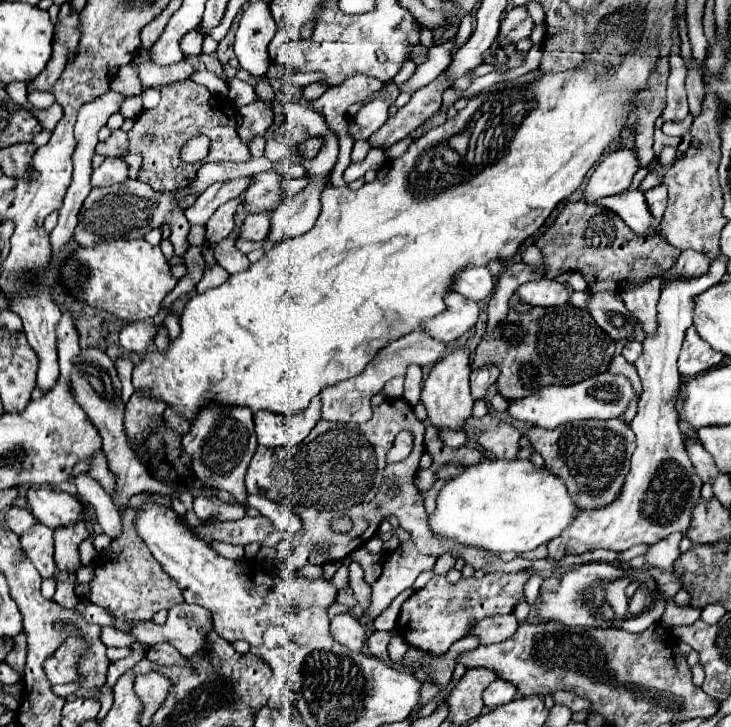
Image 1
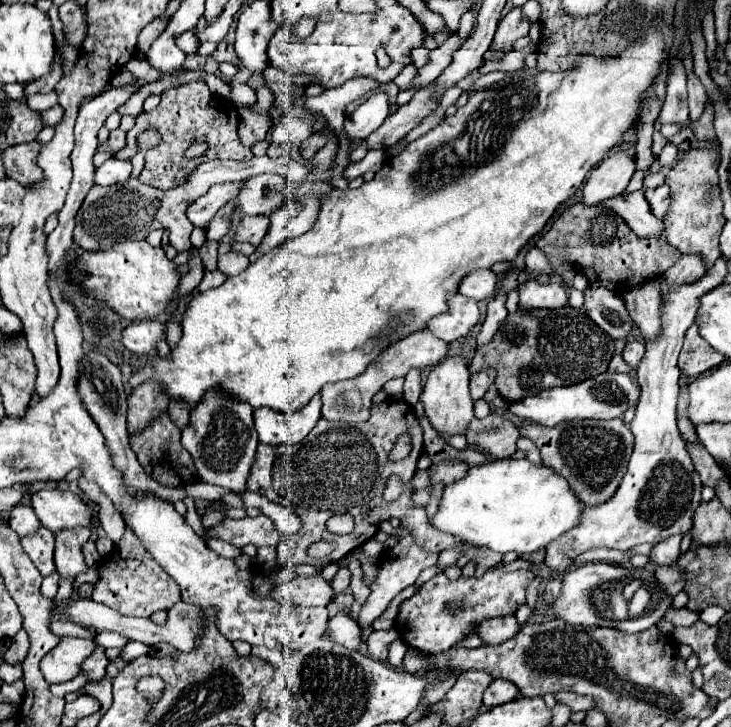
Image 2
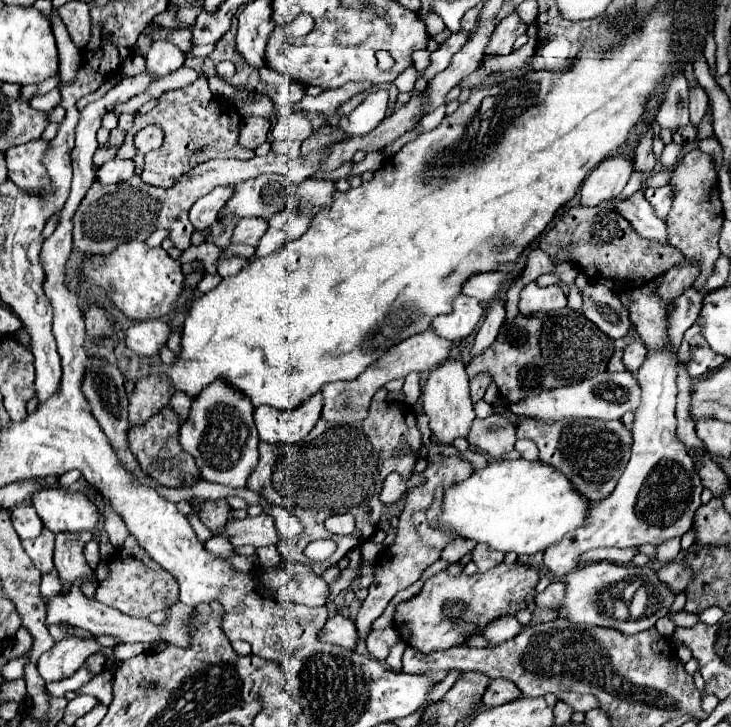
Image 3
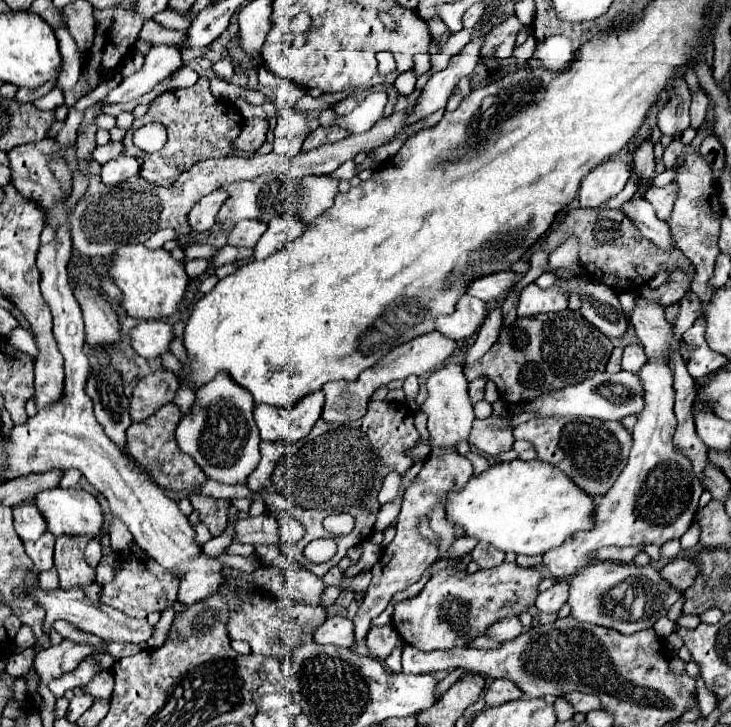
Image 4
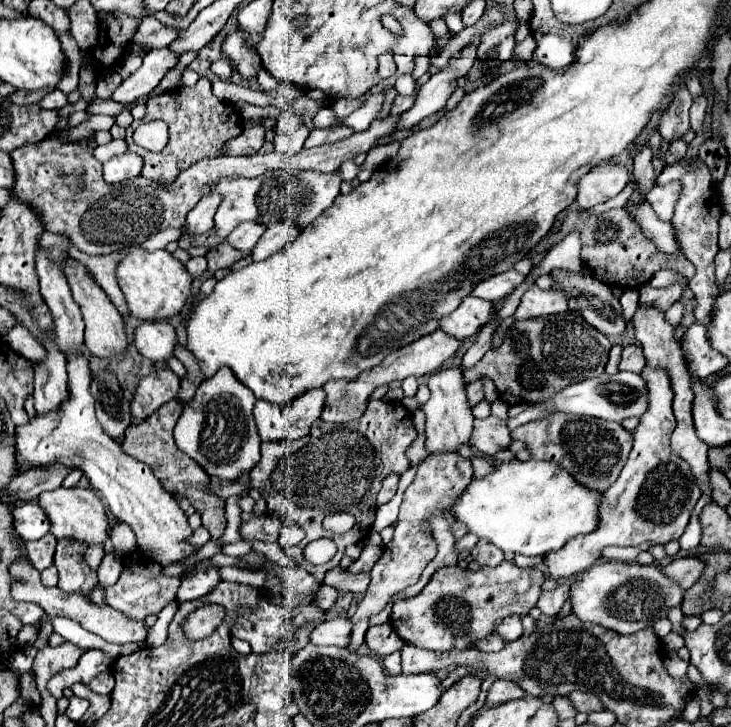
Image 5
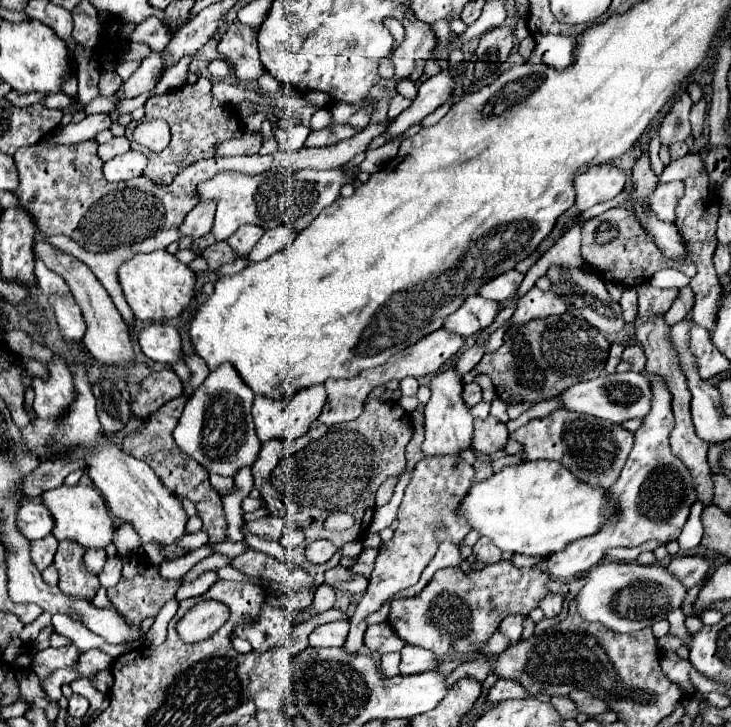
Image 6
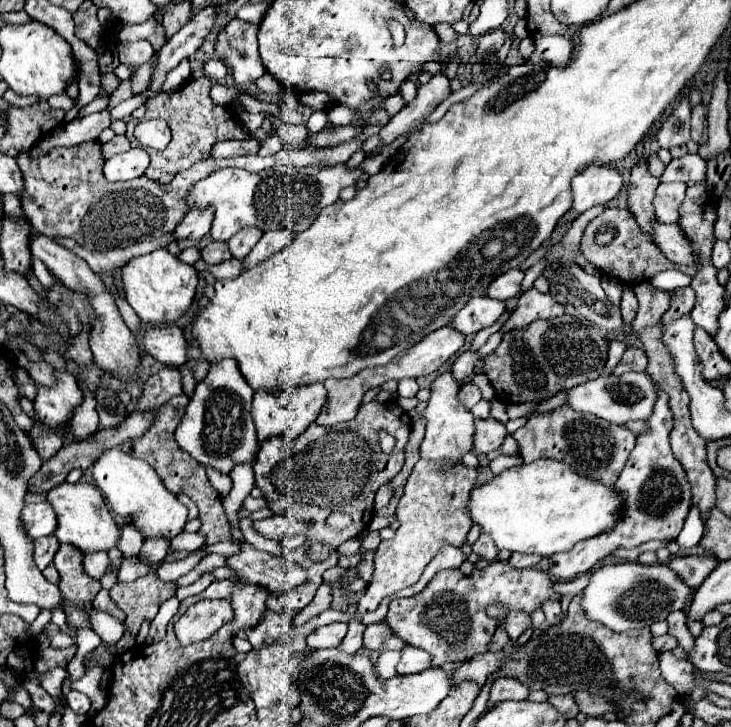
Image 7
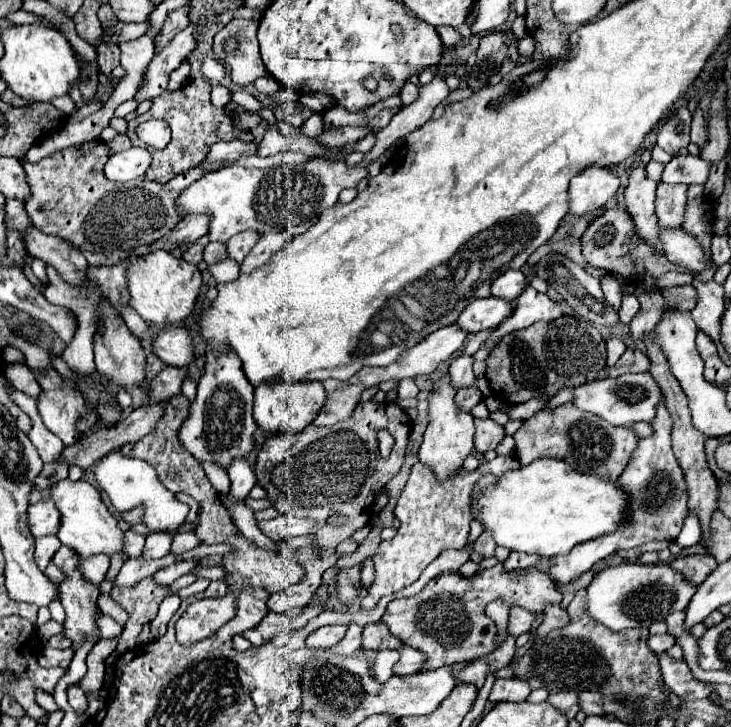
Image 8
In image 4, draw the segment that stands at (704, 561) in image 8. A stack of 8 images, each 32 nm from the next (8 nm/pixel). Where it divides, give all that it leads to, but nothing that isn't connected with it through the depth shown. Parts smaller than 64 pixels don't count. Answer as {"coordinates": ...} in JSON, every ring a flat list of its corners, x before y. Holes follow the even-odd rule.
{"coordinates":[[676,558,672,562,668,562,662,570,660,570,662,578,666,578,672,586,676,586,678,590,686,590,694,584,694,578,698,574,698,564,694,560,688,558]]}

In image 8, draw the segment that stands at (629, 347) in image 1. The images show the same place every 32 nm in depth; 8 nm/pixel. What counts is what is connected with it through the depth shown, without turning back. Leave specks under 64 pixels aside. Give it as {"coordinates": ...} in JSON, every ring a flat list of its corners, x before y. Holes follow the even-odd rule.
{"coordinates":[[626,348,626,352,620,356,620,360,614,364,614,366,606,366,598,376,596,380,602,380,602,378,614,378,614,376,622,376,622,374,628,374,628,372,648,372,650,370,650,360,644,352,636,350,636,348]]}

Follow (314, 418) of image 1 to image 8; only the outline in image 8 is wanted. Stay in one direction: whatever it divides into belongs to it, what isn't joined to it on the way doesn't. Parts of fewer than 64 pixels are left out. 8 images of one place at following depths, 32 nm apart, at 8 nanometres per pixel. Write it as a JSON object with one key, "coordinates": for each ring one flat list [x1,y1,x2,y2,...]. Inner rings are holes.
{"coordinates":[[274,378,274,382,262,382,262,386,254,390,254,418,256,424,266,432,298,434,316,418,324,404,324,398,326,394,320,382,286,384,280,378]]}

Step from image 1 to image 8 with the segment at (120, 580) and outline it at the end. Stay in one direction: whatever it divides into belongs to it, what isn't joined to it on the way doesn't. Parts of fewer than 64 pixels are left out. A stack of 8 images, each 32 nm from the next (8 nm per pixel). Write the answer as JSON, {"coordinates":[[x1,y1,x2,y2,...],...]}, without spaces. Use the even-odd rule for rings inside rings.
{"coordinates":[[144,578,132,588,116,588,112,590,112,598,130,614,130,620,124,626,124,632,118,642,118,652,136,646,136,636,140,634,146,622,152,622,158,614,160,602,170,596,168,586,156,584,152,578]]}

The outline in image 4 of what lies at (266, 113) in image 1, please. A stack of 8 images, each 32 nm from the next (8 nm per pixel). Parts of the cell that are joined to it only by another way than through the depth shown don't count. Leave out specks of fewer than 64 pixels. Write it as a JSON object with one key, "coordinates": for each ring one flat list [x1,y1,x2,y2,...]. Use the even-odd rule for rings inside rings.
{"coordinates":[[262,118,246,120,240,136,234,140,234,152,250,152,254,154,266,142,268,122]]}

